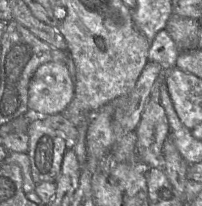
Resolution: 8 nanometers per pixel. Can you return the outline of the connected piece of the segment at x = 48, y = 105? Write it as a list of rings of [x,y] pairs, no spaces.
[[[65,62],[38,67],[29,84],[29,111],[37,116],[62,113],[74,97],[75,85]]]

